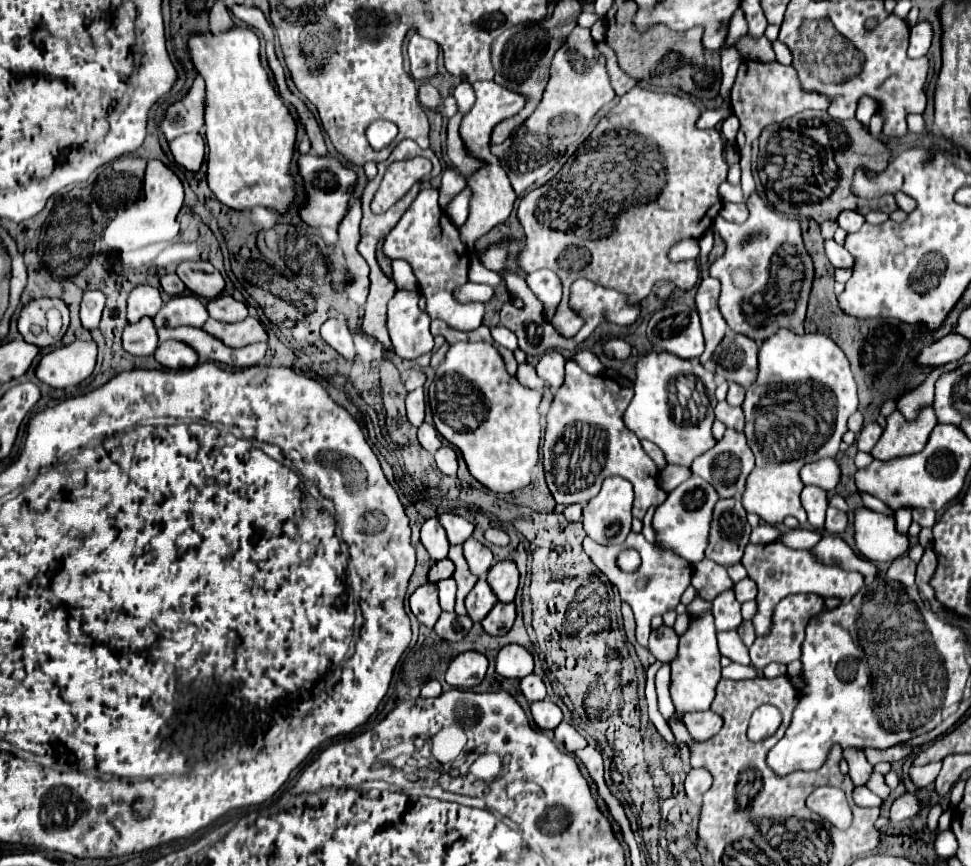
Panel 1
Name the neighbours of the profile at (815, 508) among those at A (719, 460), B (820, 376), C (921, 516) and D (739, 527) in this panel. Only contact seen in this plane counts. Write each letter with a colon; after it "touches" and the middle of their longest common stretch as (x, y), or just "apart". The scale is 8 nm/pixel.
A: apart
B: touches (803, 507)
C: apart
D: apart

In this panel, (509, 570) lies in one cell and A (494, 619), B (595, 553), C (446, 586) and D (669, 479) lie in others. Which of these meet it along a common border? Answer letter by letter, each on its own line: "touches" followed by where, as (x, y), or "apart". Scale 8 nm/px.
A: touches (506, 602)
B: apart
C: apart
D: apart

